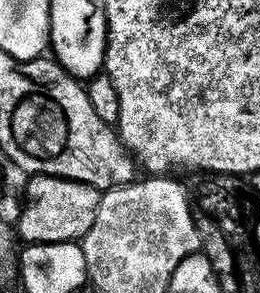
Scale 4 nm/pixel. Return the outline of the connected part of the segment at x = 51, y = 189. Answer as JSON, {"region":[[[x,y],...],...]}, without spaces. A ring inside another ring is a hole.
{"region":[[[33,175],[27,181],[26,199],[18,213],[19,239],[24,239],[28,244],[83,241],[90,226],[94,226],[94,214],[100,205],[101,195],[101,189],[94,188],[91,184],[83,184],[80,180],[68,180],[65,176]]]}

